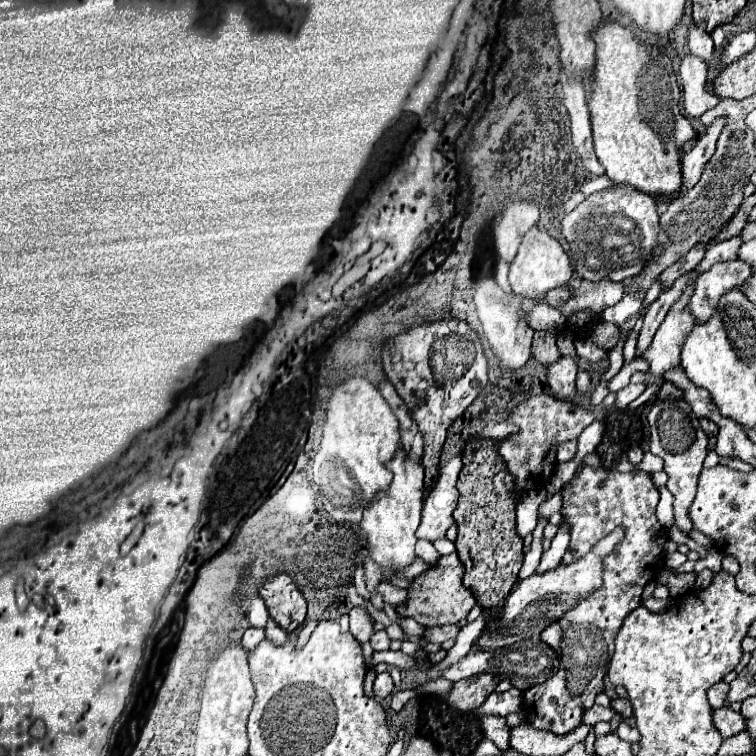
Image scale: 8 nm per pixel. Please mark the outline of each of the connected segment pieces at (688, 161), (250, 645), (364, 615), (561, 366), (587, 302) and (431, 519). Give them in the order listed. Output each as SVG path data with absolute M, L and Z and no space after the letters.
M724 116L716 118L708 128L706 128L706 134L696 142L696 146L682 156L682 172L684 172L684 192L688 188L692 188L698 178L700 178L700 172L704 170L704 164L710 160L714 148L716 148L716 140L724 128L726 120Z
M248 628L242 636L242 646L246 652L252 652L260 642L264 640L264 630L260 628Z
M352 608L350 610L350 632L360 644L368 642L370 636L374 634L372 618L364 608Z
M566 356L548 366L548 386L558 400L572 400L576 396L576 372L576 362Z
M582 280L580 286L570 290L570 298L558 306L558 310L570 320L576 316L580 310L590 312L590 320L600 320L600 314L616 304L624 294L624 284L622 282L612 282L612 280Z
M458 452L446 464L440 470L436 486L426 496L424 510L422 510L422 522L420 522L420 528L416 532L418 538L430 540L430 542L434 542L438 538L446 538L448 528L454 524L452 512L454 512L456 500L458 500L456 482L458 482L458 474L464 466L462 464L462 452Z

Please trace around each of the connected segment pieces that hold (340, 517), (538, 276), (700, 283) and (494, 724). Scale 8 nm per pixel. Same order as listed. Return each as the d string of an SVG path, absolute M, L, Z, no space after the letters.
M364 378L342 382L328 400L326 424L320 450L314 456L312 480L318 486L326 512L342 524L360 524L362 510L392 480L386 462L394 458L402 438L398 420L376 386Z
M532 228L524 236L520 250L510 266L510 286L512 286L514 294L538 300L538 298L546 296L548 290L564 286L570 280L570 276L572 276L572 262L568 258L568 254L564 252L564 248L560 246L560 242L546 232Z
M742 260L718 262L710 270L702 272L694 282L694 292L688 300L688 312L694 320L704 324L718 310L718 300L722 294L738 288L746 278L752 276L752 268Z
M486 716L480 718L483 735L492 740L500 750L510 750L510 728L506 726L506 718Z

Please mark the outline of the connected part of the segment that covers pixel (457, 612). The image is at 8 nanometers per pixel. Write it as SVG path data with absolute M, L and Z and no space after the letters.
M448 554L442 556L426 574L414 578L410 582L410 600L406 606L398 608L400 616L412 616L416 618L420 624L422 622L436 622L436 624L422 624L424 628L436 628L436 626L444 626L438 622L450 622L456 624L460 620L464 620L468 616L468 612L472 610L472 606L476 604L472 592L468 588L464 588L462 584L462 574L464 574L464 566L458 558L458 554Z

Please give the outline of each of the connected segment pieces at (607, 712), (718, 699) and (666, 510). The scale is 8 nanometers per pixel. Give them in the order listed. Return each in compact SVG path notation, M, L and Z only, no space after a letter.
M594 704L592 708L588 708L588 712L584 712L584 724L590 724L590 726L594 726L594 724L598 724L598 722L610 722L612 718L616 718L616 716L620 716L614 708L604 708L604 706L598 706L598 704Z
M720 682L718 686L708 688L708 700L710 700L710 706L712 706L712 708L720 708L720 706L724 704L726 694L728 694L728 684L726 684L726 682Z
M662 486L658 490L660 490L660 502L658 502L658 508L656 508L656 516L658 516L662 526L670 528L672 526L672 494L668 492L666 486Z

